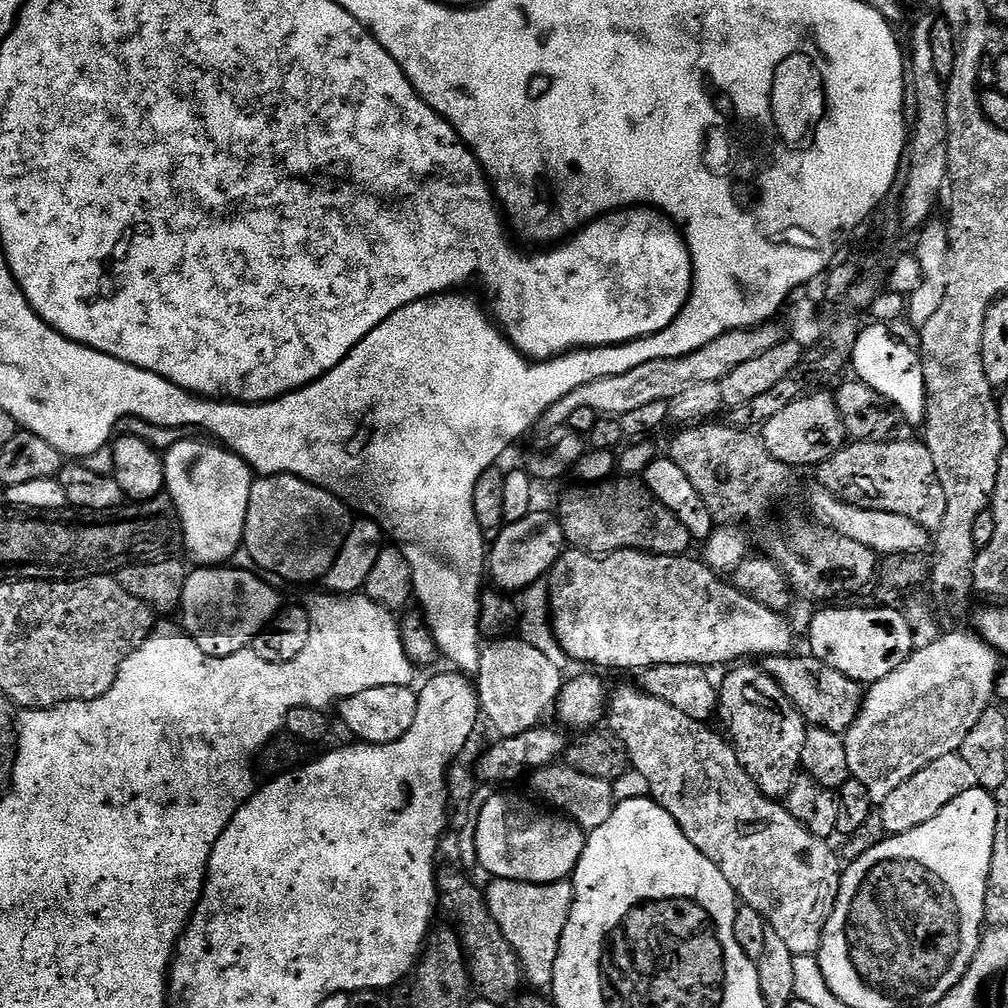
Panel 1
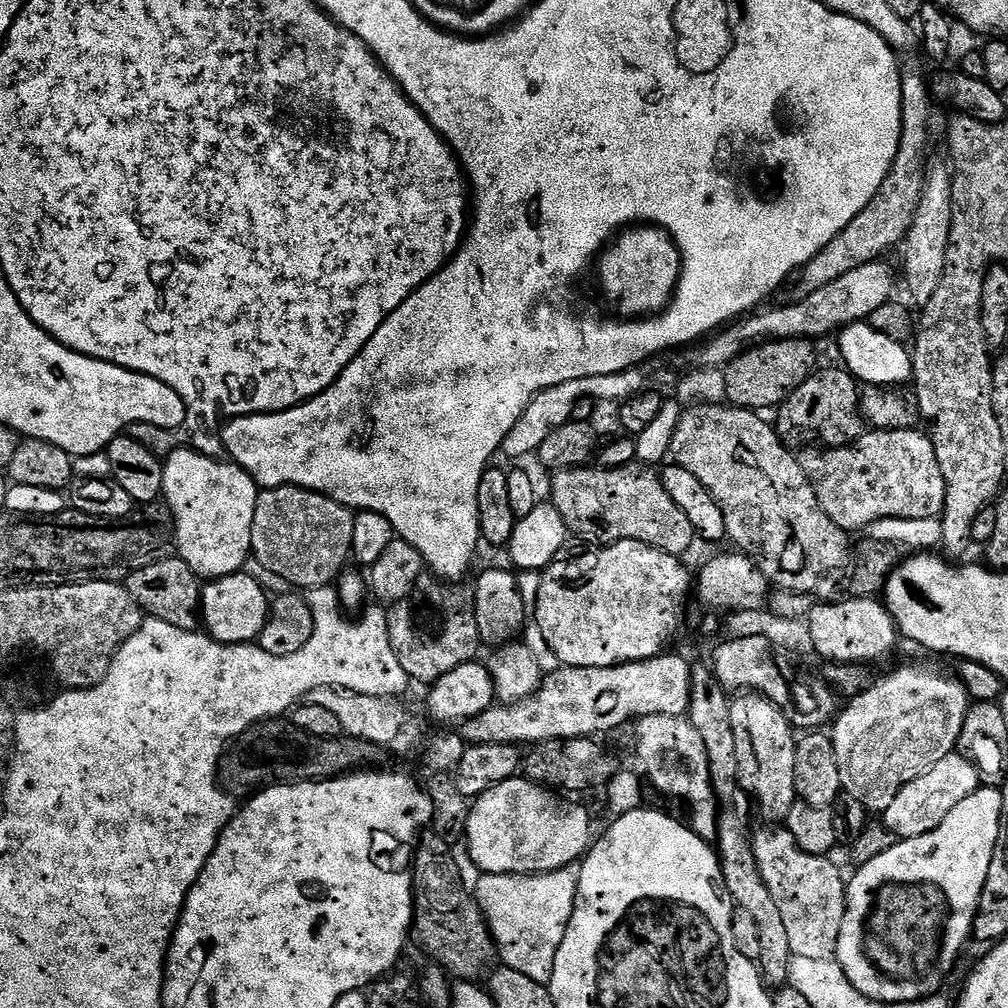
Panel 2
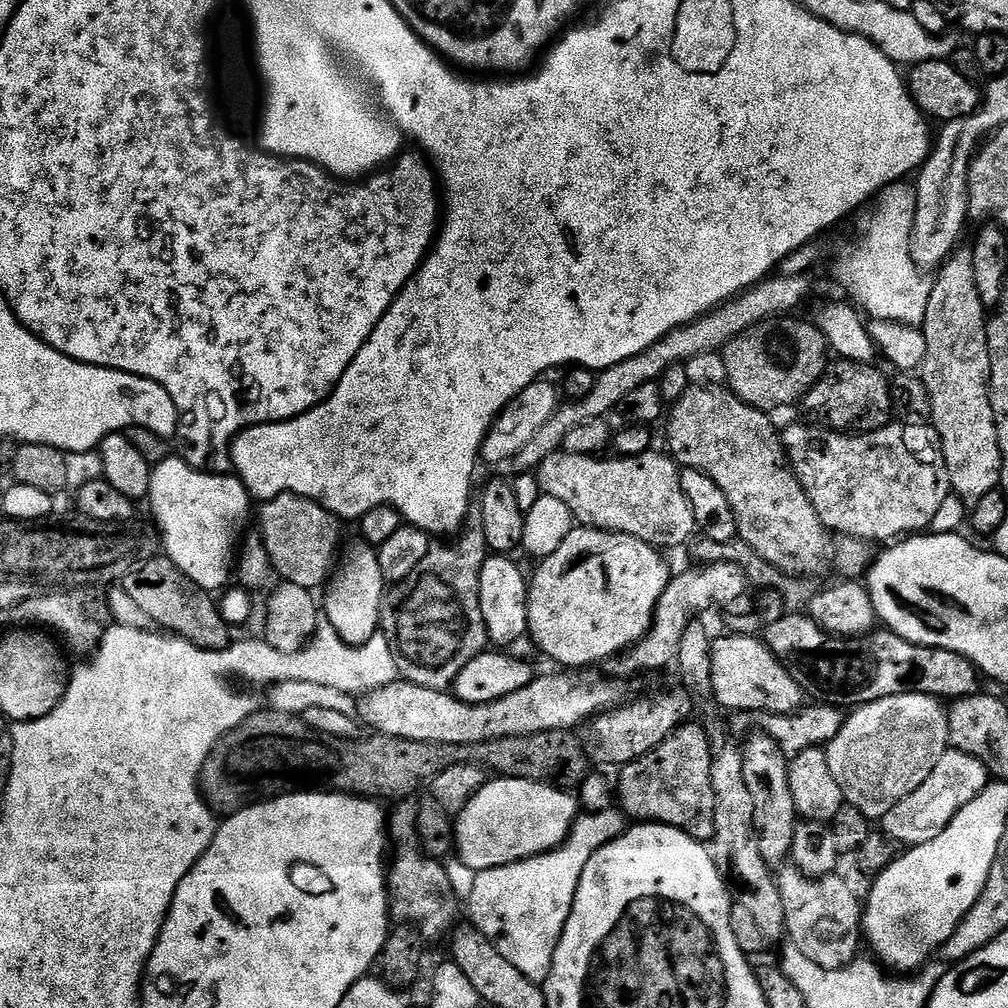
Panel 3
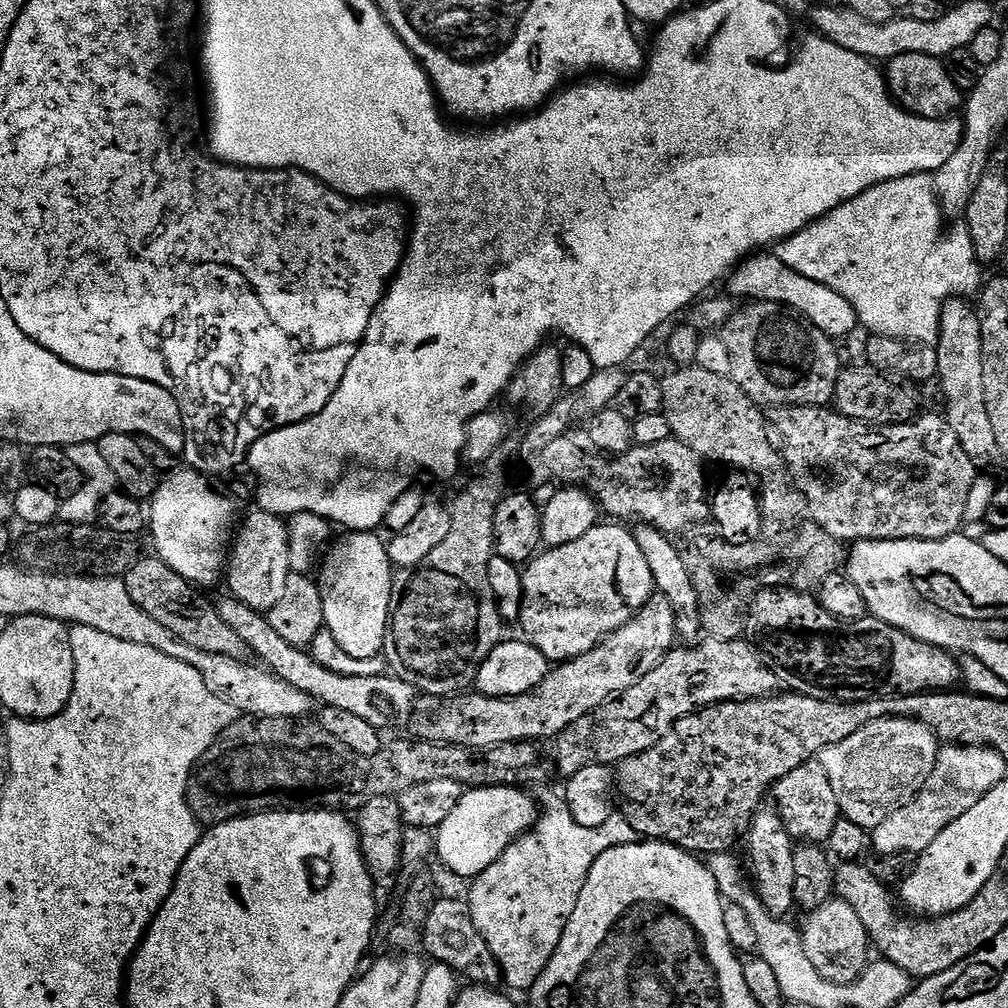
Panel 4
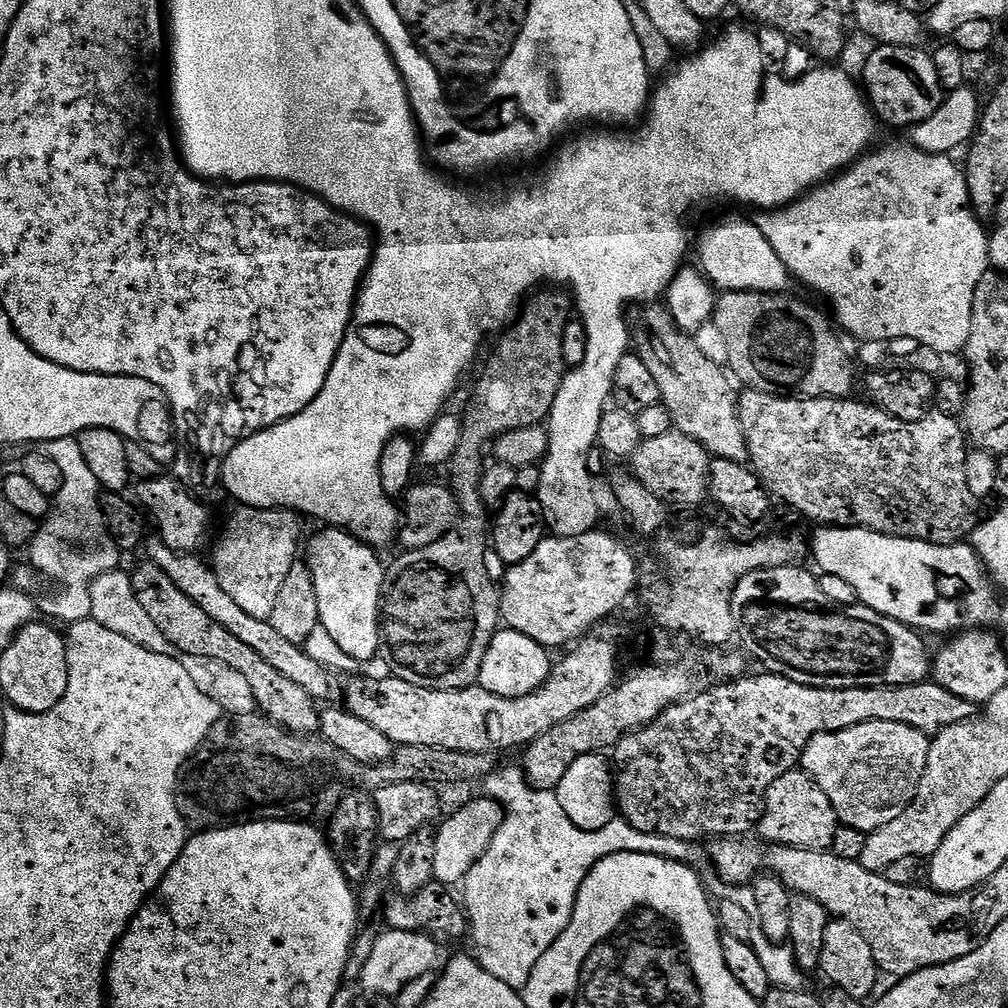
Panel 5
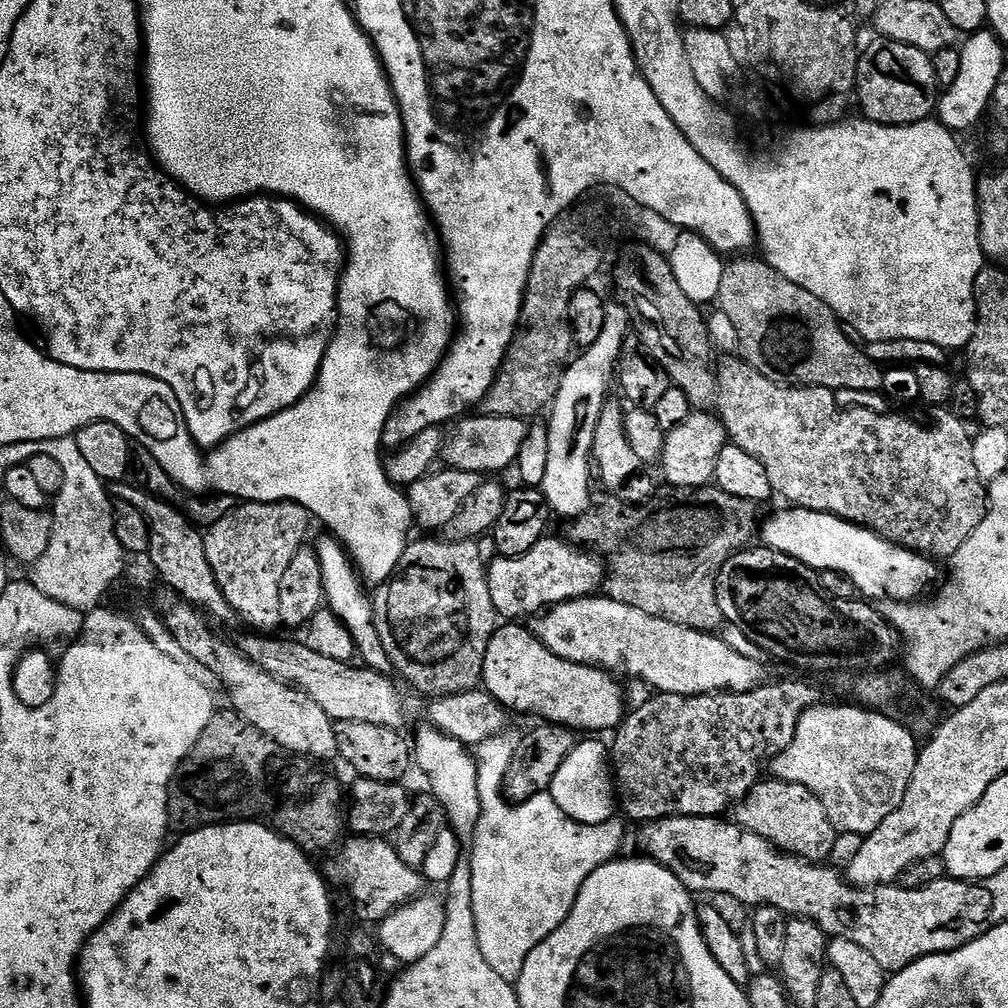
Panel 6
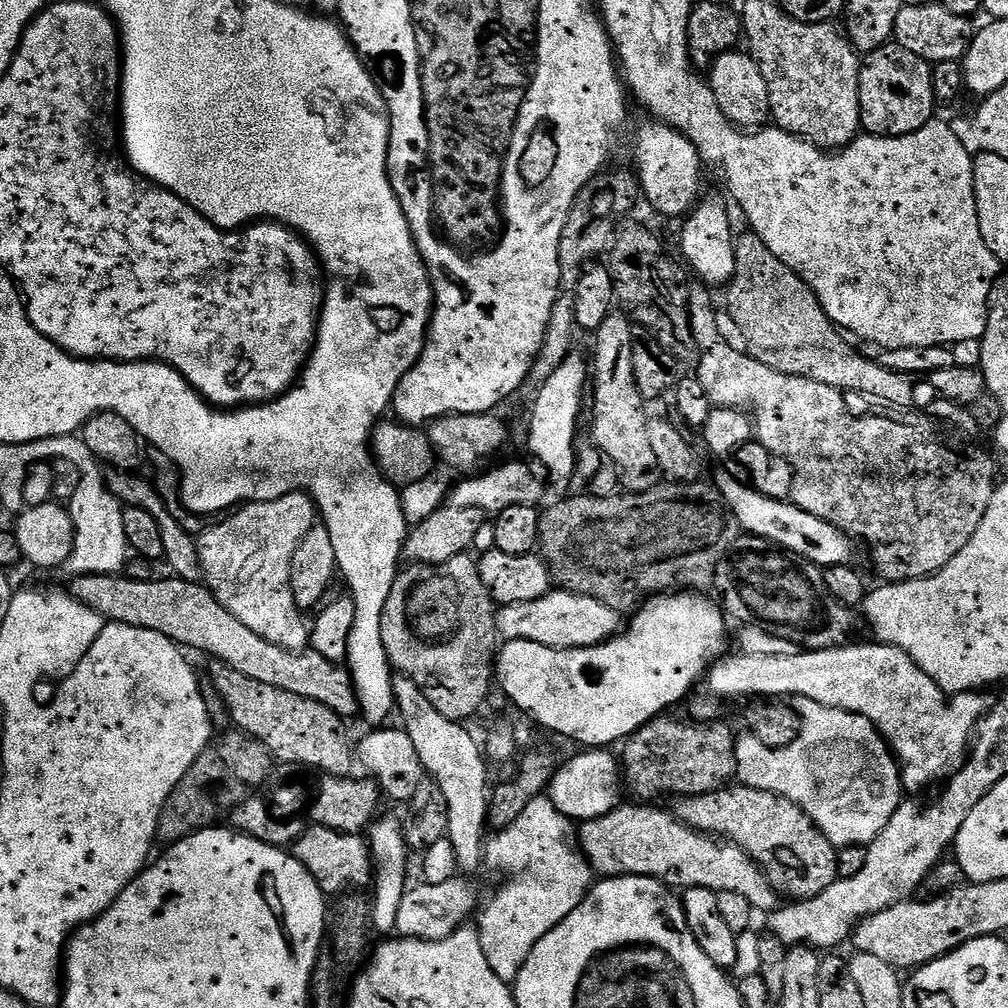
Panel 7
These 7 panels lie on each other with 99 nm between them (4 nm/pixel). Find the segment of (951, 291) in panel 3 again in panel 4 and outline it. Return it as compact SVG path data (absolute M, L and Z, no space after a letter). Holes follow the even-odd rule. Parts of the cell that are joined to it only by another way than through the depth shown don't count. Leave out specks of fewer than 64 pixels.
M964 298L947 300L940 319L940 337L936 339L935 350L938 354L937 377L940 378L942 388L945 390L946 422L950 430L958 438L962 450L968 455L969 461L984 460L995 451L994 432L990 426L990 416L986 410L986 394L984 393L984 343L980 318L975 307L968 305Z

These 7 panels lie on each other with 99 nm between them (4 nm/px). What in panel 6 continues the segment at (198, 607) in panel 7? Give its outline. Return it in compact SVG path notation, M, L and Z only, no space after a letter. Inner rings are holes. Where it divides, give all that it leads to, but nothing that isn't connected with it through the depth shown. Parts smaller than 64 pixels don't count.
M268 634L252 635L256 636L244 636L238 640L240 652L275 680L291 684L314 698L314 702L318 702L318 706L322 706L322 710L326 710L328 717L337 725L370 722L370 726L403 729L404 696L391 675L384 676L367 666L355 668L355 663L346 660L326 658L326 654L318 654L318 650L306 642L271 640Z

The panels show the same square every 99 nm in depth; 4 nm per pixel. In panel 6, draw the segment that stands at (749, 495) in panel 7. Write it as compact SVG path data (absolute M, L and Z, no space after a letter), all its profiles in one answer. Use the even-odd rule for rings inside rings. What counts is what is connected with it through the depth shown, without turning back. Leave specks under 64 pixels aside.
M793 507L788 511L792 512L780 512L777 516L770 517L765 524L763 521L763 543L767 547L778 550L782 554L816 569L819 573L841 572L842 575L850 578L850 582L854 582L857 593L869 601L916 602L923 597L920 595L927 590L928 584L932 584L936 580L938 564L935 559L919 552L911 552L909 548L901 548L900 545L893 544L891 540L883 540L863 524L851 524L849 520L843 520L825 512L811 512L805 508Z

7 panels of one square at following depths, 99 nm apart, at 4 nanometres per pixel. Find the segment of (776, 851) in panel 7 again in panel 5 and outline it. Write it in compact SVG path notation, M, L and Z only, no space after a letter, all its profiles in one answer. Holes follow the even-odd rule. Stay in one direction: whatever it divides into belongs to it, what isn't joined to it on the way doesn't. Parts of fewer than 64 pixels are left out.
M793 770L782 774L782 778L770 786L764 800L764 812L760 815L758 832L770 844L823 852L831 849L837 827L836 811L826 796L826 790L822 790L822 786L818 786L818 782L814 782L807 772Z

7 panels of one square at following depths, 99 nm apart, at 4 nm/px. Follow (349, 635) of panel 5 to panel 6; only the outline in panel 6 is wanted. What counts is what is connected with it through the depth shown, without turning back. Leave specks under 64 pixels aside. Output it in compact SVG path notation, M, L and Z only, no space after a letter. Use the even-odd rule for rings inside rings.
M324 534L319 542L315 543L315 550L319 556L319 565L322 566L324 593L327 605L337 619L340 619L350 630L355 640L357 655L367 667L372 668L384 676L393 675L395 668L386 654L386 648L378 635L375 622L375 605L370 596L366 596L365 585L357 570L351 555L343 543L330 534Z

